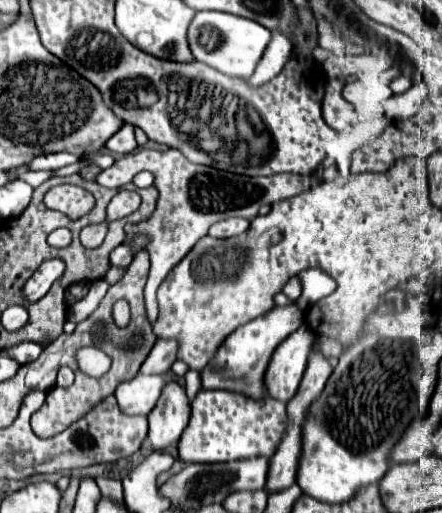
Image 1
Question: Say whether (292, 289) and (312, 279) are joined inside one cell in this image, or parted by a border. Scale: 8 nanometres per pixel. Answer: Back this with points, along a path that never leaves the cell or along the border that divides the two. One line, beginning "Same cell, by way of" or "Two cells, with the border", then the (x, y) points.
Two cells, with the border (296, 303), (302, 294), (302, 282), (298, 276)

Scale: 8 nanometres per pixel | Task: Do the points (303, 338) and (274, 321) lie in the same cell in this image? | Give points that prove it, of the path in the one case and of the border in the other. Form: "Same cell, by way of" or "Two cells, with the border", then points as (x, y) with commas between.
Two cells, with the border (266, 395), (264, 375), (274, 351), (278, 348), (278, 345), (282, 344), (282, 341), (286, 340), (286, 337), (297, 331), (300, 325), (305, 322)

